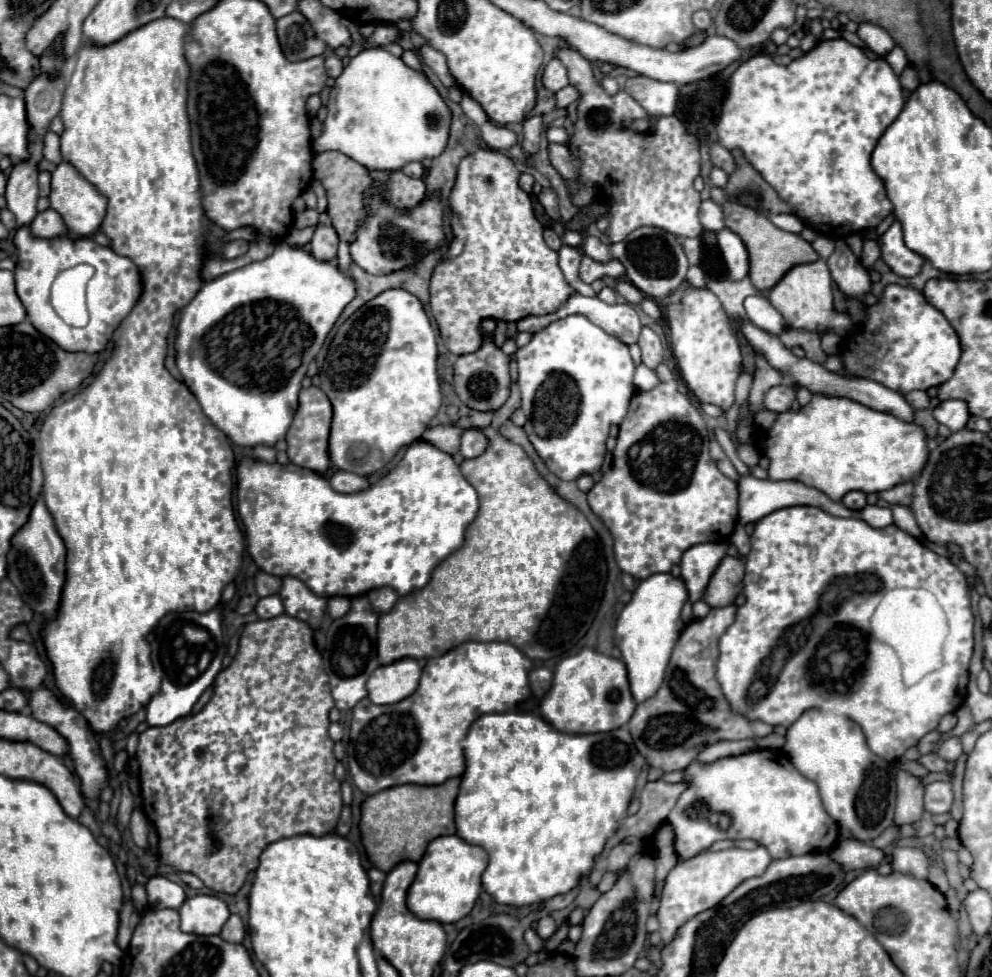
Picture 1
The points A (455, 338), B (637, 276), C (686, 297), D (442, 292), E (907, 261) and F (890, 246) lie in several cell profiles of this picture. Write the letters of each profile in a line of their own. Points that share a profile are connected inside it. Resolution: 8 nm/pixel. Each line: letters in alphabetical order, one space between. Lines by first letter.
A D
B
C
E F

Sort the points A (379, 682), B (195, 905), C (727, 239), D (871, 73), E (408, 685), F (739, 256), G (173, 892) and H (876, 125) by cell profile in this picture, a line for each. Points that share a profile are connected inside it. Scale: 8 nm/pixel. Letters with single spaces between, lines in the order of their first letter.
A E
B
C F
D H
G

